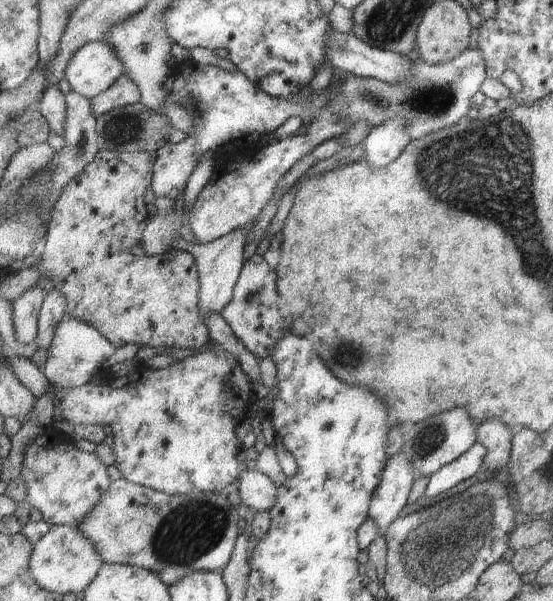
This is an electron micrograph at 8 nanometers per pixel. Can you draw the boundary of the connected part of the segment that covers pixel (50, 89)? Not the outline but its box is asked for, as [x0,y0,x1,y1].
[40,83,68,138]

